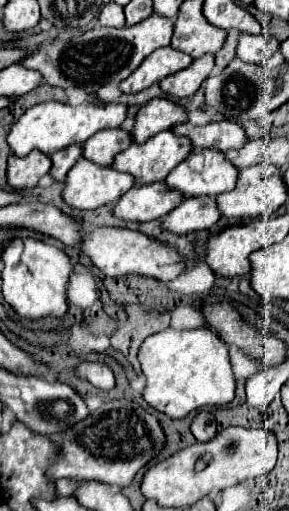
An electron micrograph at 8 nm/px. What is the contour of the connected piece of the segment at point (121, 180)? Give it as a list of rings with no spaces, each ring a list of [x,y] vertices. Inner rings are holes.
[[[79,158],[67,172],[61,198],[71,208],[95,210],[99,206],[115,204],[133,182],[135,180],[129,174],[119,174],[109,166],[95,166],[93,162]]]

